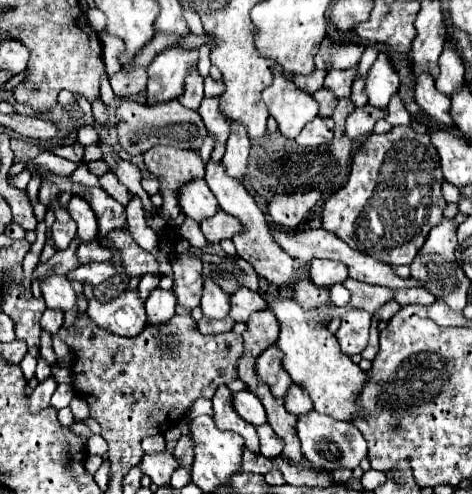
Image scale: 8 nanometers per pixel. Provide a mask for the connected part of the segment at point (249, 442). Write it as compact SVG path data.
M220 385L220 389L216 389L214 393L214 421L216 427L222 431L234 431L244 439L244 447L250 449L252 453L258 453L258 437L256 431L250 423L242 421L238 417L238 413L232 409L232 393L226 385Z

